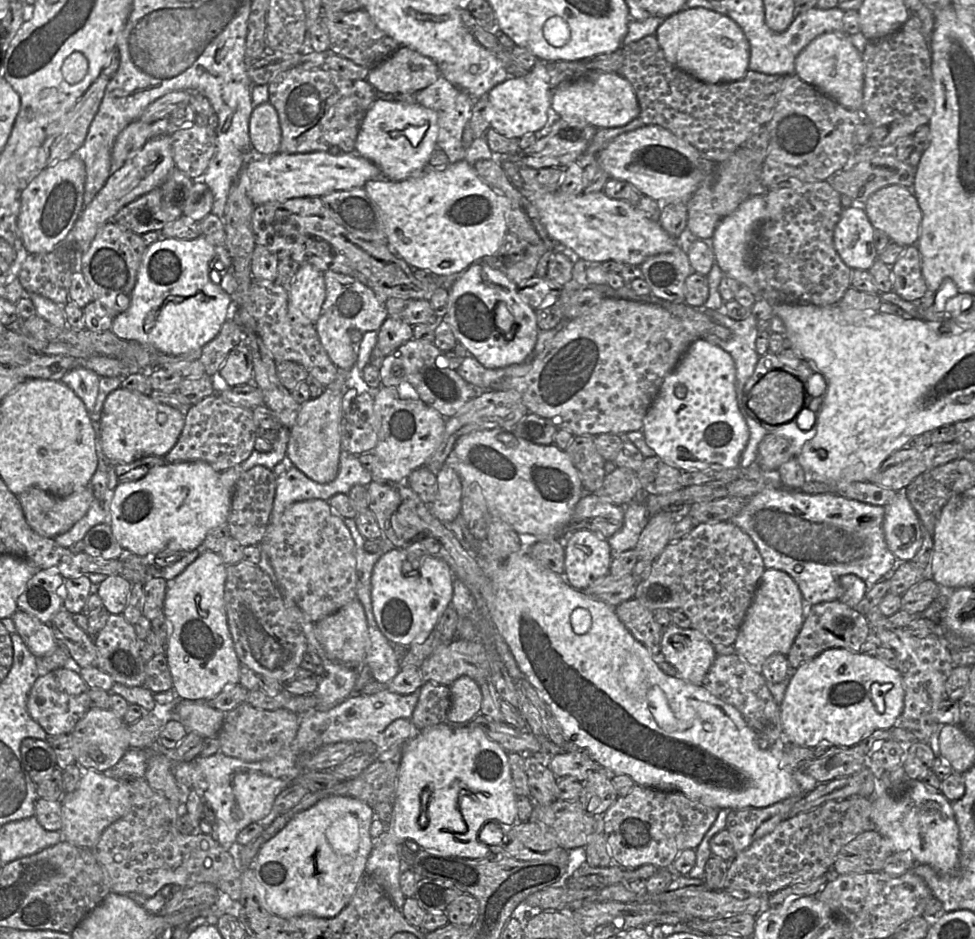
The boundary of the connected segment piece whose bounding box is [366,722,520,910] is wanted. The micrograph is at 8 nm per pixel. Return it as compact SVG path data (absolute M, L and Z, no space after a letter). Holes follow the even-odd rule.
M444 722L438 725L434 725L423 730L417 731L412 738L407 741L407 747L403 754L400 768L398 770L397 777L397 788L395 795L395 803L393 807L393 818L391 822L386 825L386 830L384 833L374 839L373 849L368 857L366 863L366 875L374 879L386 892L393 904L401 910L406 901L401 887L400 887L400 874L403 871L403 864L399 856L399 845L405 843L406 840L415 841L422 849L437 851L444 855L471 858L471 859L481 859L485 858L490 854L491 843L494 842L494 828L497 826L502 827L511 827L516 822L520 822L517 816L517 807L516 807L516 795L513 790L513 782L511 777L511 769L508 762L508 752L500 746L497 742L491 740L482 729L476 726L460 726L452 725L448 722ZM428 789L430 791L430 798L428 804L426 805L425 813L424 807L422 805L422 793L424 790Z

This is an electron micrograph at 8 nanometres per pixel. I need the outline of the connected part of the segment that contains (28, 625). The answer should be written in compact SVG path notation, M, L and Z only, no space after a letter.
M20 609L11 618L16 632L35 657L46 656L55 650L59 639L49 624L41 622L35 616Z

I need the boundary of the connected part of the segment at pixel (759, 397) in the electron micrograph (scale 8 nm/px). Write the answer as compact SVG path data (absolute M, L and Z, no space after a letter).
M784 370L764 374L753 385L747 401L754 414L771 425L797 419L803 404L803 383Z

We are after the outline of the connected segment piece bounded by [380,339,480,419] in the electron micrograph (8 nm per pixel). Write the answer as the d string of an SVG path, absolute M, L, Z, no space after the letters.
M411 339L385 357L380 369L381 386L396 387L403 398L422 400L445 419L454 417L480 392L457 371L449 368L443 352L433 343Z

